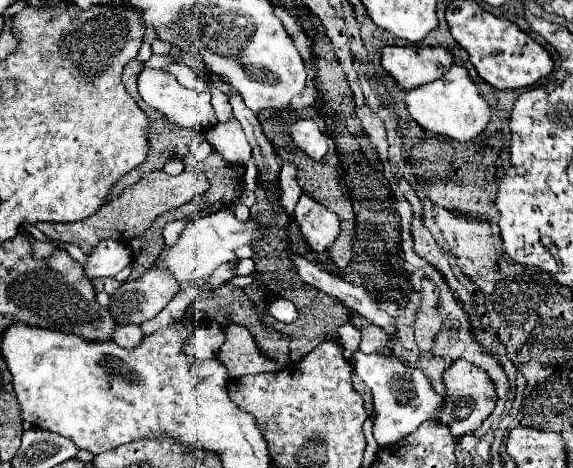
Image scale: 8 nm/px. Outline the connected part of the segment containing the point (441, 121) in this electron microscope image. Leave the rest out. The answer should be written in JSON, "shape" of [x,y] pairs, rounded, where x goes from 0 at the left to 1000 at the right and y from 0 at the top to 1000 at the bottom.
{"shape":[[[787,141],[787,150],[773,167],[714,192],[707,205],[707,222],[721,256],[731,261],[742,278],[770,291],[784,291],[801,303],[818,303],[839,291],[860,248],[857,226],[836,201],[832,179],[822,171],[815,145],[808,141]]]}

